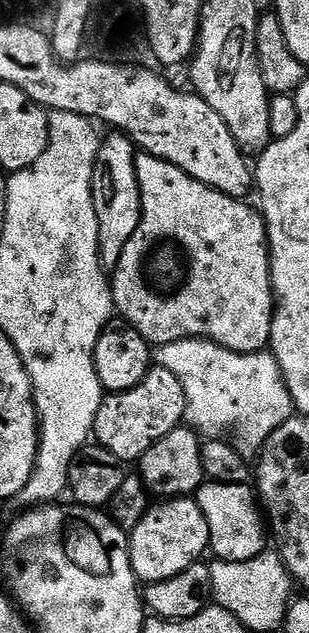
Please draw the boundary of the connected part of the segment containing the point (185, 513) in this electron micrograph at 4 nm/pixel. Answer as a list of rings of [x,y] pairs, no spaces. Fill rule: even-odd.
[[[189,496],[166,499],[161,503],[151,504],[144,519],[140,519],[140,523],[129,530],[128,544],[132,571],[139,582],[172,579],[172,575],[180,575],[180,571],[188,571],[188,567],[203,560],[202,552],[205,554],[210,548],[208,523],[197,500]]]

